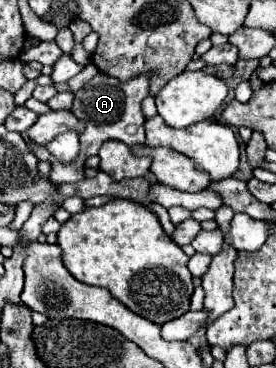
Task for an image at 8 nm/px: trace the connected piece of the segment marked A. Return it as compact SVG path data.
M97 73L87 85L83 85L83 89L79 89L75 93L75 101L73 101L71 109L75 111L75 115L79 119L85 121L85 131L79 135L81 149L79 149L79 155L71 163L61 163L59 159L53 159L53 155L49 155L47 151L43 151L43 149L39 151L39 159L45 159L51 163L51 173L49 173L51 183L61 185L61 183L81 181L83 169L85 169L85 159L91 155L97 155L103 141L117 139L129 147L143 145L143 141L145 141L145 131L143 131L145 117L141 113L141 101L149 95L147 85L149 85L147 75L129 79L127 83L119 83L119 79L115 79L115 77L107 77L107 75Z

